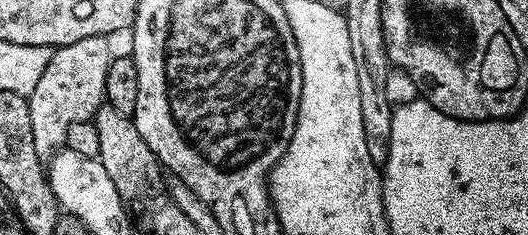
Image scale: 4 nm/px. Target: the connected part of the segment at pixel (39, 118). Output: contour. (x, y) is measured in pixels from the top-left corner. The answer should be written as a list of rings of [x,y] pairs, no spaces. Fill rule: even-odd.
[[[105,36],[90,37],[53,50],[34,93],[27,98],[34,149],[42,161],[50,160],[64,147],[70,125],[80,121],[91,122],[104,104],[106,71],[112,60],[109,43]]]

